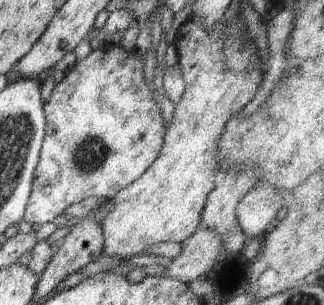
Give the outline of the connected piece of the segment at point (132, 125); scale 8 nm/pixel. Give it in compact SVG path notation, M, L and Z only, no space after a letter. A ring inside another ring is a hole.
M107 43L102 50L92 51L87 58L75 63L63 81L56 84L52 96L44 104L46 134L23 221L42 226L84 199L111 200L153 165L163 150L166 128L143 73L144 58L137 56L134 50L126 52L119 45Z

